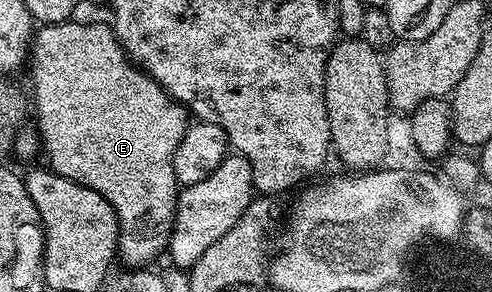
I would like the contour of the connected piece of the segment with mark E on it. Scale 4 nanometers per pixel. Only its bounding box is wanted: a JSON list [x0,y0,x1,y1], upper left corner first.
[29,22,189,270]

